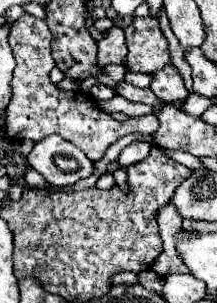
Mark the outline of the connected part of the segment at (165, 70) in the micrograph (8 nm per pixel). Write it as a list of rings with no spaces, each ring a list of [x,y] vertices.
[[[173,64],[163,66],[161,70],[157,70],[157,74],[153,74],[151,90],[157,94],[157,98],[163,98],[165,102],[187,100],[189,96],[189,90],[185,88],[183,78]]]

